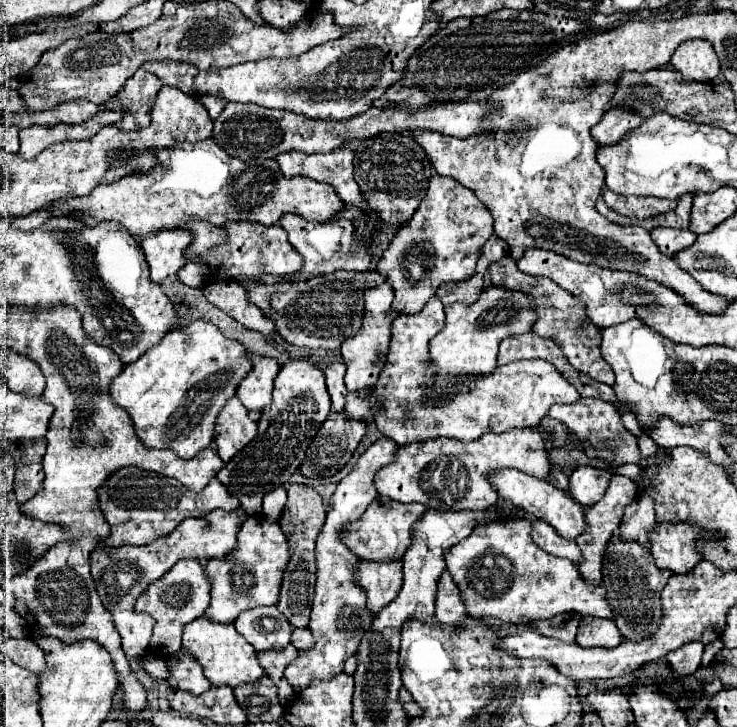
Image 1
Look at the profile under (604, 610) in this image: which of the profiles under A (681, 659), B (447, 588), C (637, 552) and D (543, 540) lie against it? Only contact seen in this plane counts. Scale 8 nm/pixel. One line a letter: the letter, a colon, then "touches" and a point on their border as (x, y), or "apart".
A: apart
B: touches (459, 591)
C: touches (609, 600)
D: touches (546, 551)

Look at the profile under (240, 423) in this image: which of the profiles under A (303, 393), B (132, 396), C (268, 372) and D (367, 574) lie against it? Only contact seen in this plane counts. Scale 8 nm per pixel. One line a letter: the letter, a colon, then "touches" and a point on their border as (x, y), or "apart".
A: touches (245, 444)
B: touches (218, 415)
C: touches (242, 403)
D: apart

